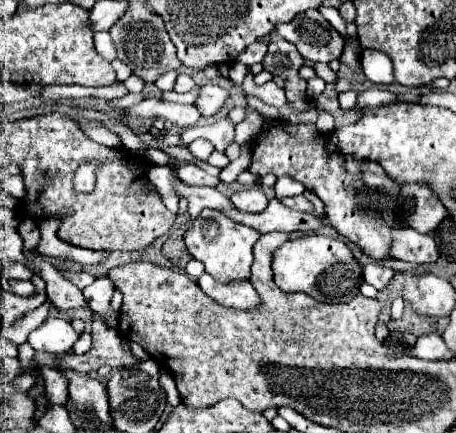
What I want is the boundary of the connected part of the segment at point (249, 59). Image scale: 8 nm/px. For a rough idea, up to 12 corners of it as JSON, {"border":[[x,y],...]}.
{"border":[[254,42],[237,57],[250,68],[263,61],[268,44]]}

